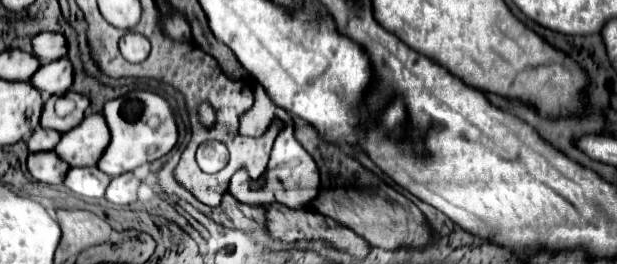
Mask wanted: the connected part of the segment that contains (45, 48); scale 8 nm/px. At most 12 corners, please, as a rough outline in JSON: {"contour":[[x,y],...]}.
{"contour":[[41,32],[31,40],[31,52],[41,64],[67,54],[61,34]]}

